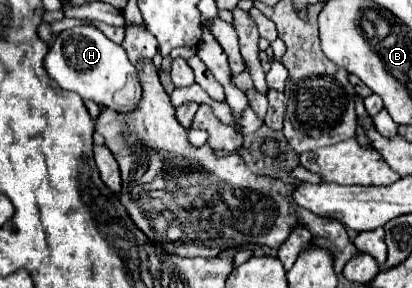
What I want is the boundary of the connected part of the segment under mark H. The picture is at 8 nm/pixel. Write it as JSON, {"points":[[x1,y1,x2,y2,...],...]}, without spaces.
{"points":[[76,26,62,30,54,38,44,58,44,68,62,90,76,92,84,100,94,100,98,106,112,108,116,112,132,112,138,106,142,90,136,68,130,64,126,50,108,40,94,26]]}

